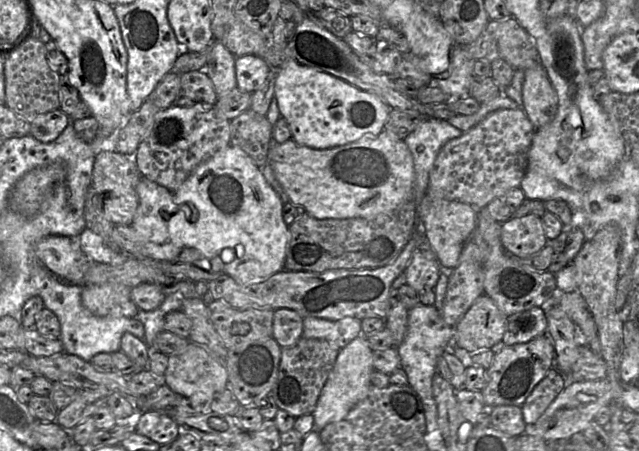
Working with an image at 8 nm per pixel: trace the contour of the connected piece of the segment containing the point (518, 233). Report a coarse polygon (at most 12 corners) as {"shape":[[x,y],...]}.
{"shape":[[532,213],[501,224],[502,244],[529,259],[548,244]]}

